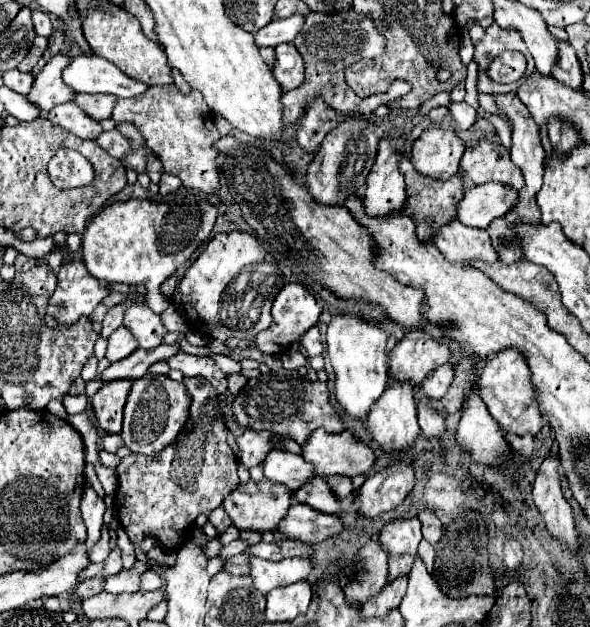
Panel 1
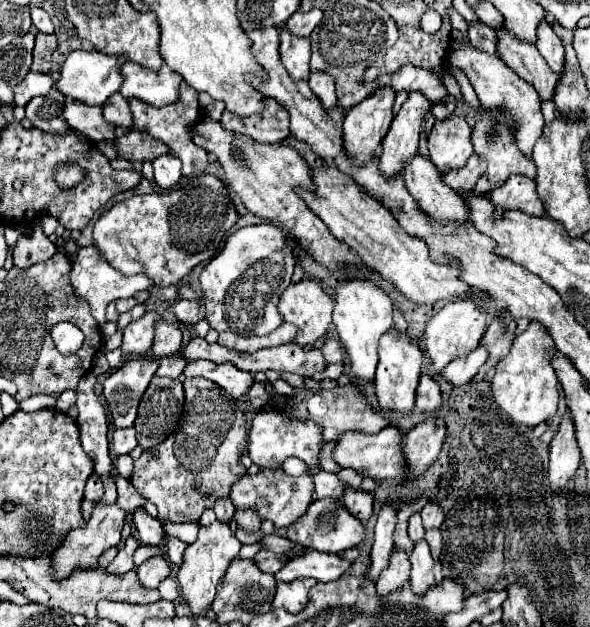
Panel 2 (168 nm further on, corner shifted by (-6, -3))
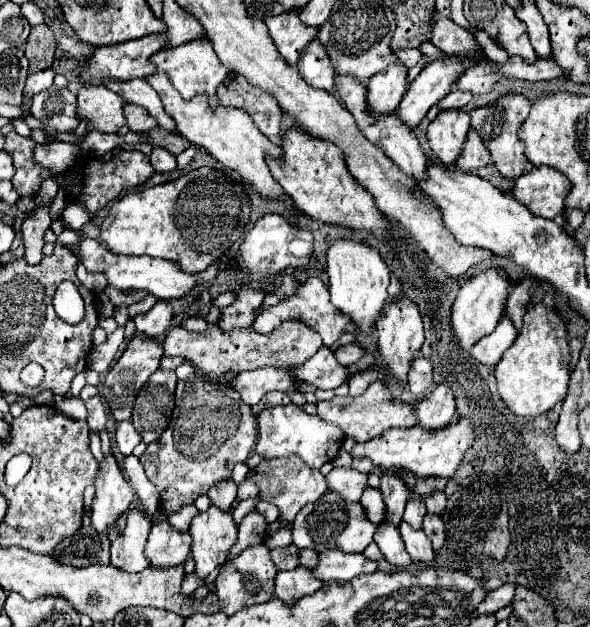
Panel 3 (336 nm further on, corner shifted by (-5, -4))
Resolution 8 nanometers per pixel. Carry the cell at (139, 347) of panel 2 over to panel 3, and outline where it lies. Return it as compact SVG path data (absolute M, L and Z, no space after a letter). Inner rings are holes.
M157 301L153 309L149 309L147 313L135 315L133 319L135 319L137 331L145 333L147 337L161 337L173 325L173 315L175 311L169 301Z

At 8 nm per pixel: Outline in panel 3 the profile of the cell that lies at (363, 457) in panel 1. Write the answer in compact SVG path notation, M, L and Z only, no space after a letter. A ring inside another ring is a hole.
M463 417L441 429L425 429L421 425L415 425L411 429L387 431L381 437L375 437L367 443L357 443L351 455L371 457L373 465L393 469L393 471L407 469L421 477L453 477L467 449L471 449L473 439L475 439L475 427L467 417Z

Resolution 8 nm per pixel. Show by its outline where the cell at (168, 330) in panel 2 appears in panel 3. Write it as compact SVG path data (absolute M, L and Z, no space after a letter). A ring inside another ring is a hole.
M295 319L283 321L269 335L261 335L261 333L253 331L253 327L247 327L247 329L237 327L231 331L221 331L217 323L209 325L205 333L189 333L181 327L171 327L163 341L165 355L179 355L179 357L191 361L203 373L213 373L217 377L225 377L225 375L237 377L243 371L251 371L251 369L259 369L259 367L267 367L267 365L299 367L315 355L321 345L323 343L321 343L319 333L315 333L311 327L307 327L305 323L295 321Z

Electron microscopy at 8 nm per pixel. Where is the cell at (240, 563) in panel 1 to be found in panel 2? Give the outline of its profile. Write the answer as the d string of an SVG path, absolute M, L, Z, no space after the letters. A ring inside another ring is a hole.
M260 550L254 558L254 564L262 570L262 572L268 572L268 574L274 574L276 570L280 570L280 566L284 566L284 562L288 560L286 556L278 556L274 552L268 552L268 550Z

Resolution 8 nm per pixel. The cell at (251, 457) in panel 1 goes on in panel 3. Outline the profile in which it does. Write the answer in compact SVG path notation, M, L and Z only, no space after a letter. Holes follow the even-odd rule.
M291 403L291 405L281 405L281 407L265 409L265 411L259 413L259 435L257 435L255 453L263 455L265 459L283 457L283 455L295 453L309 467L321 469L323 463L333 461L339 455L339 449L341 449L343 441L345 441L345 435L343 435L343 431L339 427L319 419L317 415L309 415L301 407Z

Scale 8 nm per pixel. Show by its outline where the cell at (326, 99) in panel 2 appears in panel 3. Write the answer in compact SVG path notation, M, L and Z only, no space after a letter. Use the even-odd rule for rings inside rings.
M317 35L313 37L313 41L303 49L301 59L297 63L301 77L317 89L325 89L325 91L333 91L333 63L327 55L327 49L321 45L321 41L317 39Z

